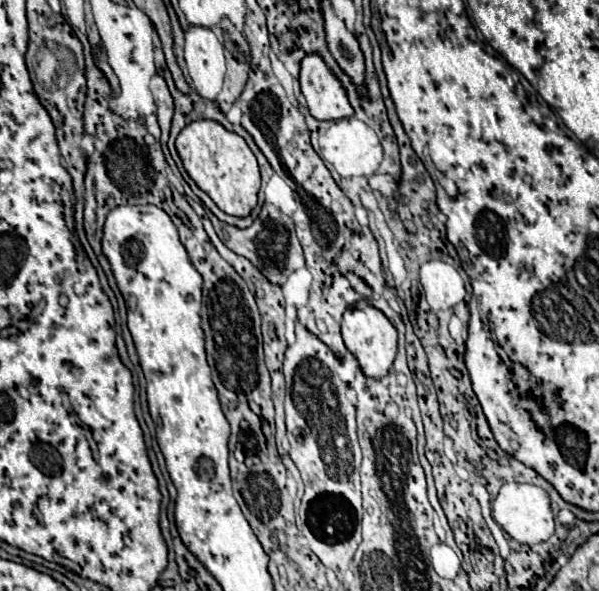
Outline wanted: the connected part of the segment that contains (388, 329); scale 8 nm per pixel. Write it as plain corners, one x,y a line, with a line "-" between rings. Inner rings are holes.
359,302
357,306
345,310
341,320
341,336
347,350
357,358
365,376
379,380
391,370
397,354
397,330
377,308
369,306
367,302

